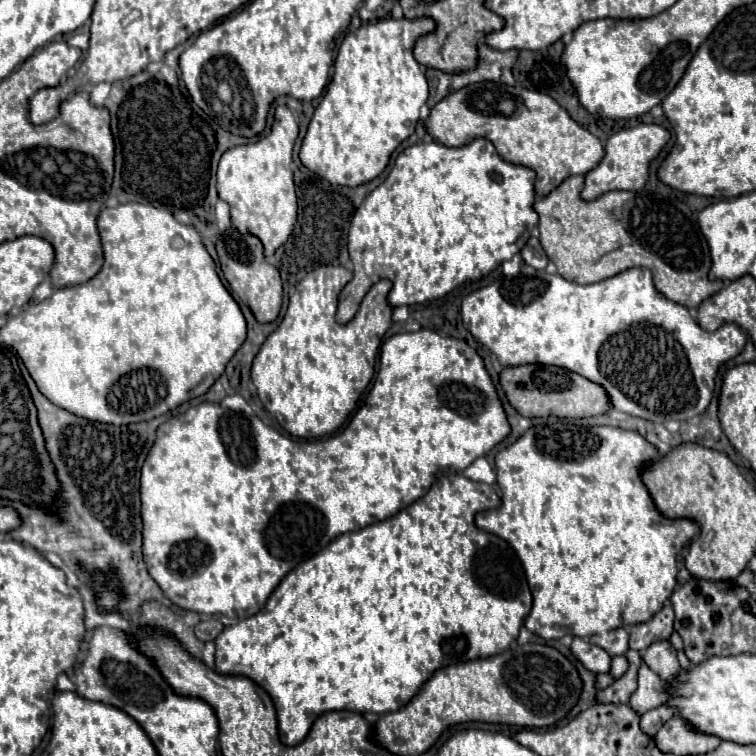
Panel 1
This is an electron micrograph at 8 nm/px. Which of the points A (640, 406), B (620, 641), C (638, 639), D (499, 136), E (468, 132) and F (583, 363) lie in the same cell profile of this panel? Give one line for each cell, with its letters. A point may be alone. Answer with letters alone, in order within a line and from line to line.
A F
B
C
D E

